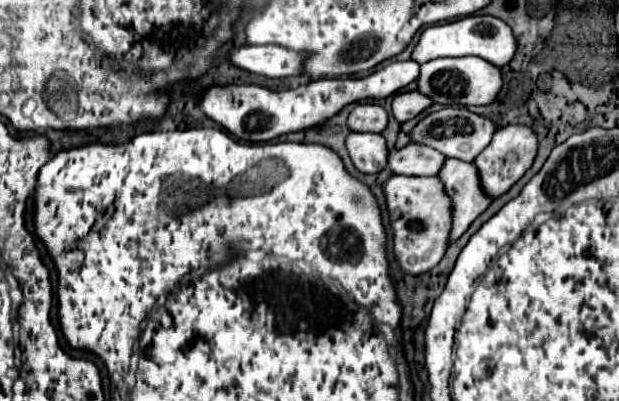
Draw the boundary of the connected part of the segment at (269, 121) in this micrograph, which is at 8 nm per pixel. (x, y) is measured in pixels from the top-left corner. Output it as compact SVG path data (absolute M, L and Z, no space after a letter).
M394 61L362 79L318 79L284 91L270 91L260 85L212 85L202 93L198 107L208 119L220 123L234 137L260 143L292 131L320 125L348 103L370 97L384 99L388 95L394 95L398 89L416 81L418 69L420 65L414 61Z

